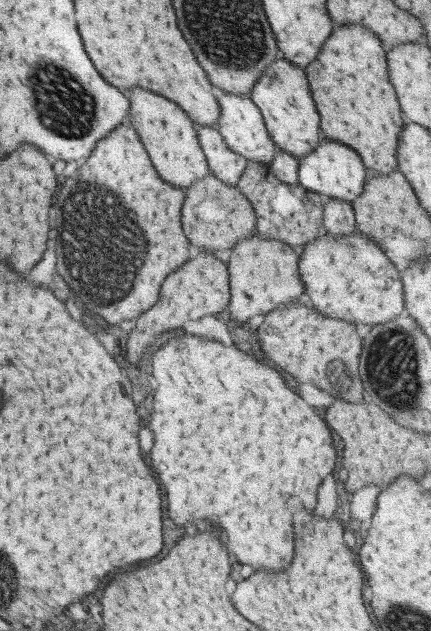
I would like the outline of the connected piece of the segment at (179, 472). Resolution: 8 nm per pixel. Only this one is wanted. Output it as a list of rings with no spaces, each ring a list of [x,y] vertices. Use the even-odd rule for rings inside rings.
[[[189,333],[183,334],[182,337],[170,339],[164,347],[160,347],[152,355],[152,373],[154,373],[154,379],[158,381],[158,391],[156,391],[154,401],[152,401],[154,403],[154,413],[150,415],[150,431],[154,433],[154,447],[152,447],[150,459],[152,459],[154,473],[158,475],[160,483],[164,485],[170,519],[178,527],[184,527],[188,523],[196,525],[200,519],[210,521],[212,525],[218,525],[224,531],[226,541],[232,545],[232,551],[236,553],[240,563],[266,565],[266,557],[268,557],[268,567],[252,567],[254,571],[258,571],[258,569],[272,569],[272,571],[288,569],[290,563],[292,563],[292,555],[294,555],[292,505],[288,507],[288,499],[292,499],[292,497],[300,499],[304,511],[314,513],[318,487],[334,469],[336,449],[332,447],[332,435],[330,435],[330,429],[326,427],[326,423],[316,415],[316,411],[306,401],[302,401],[294,391],[288,389],[286,381],[282,379],[282,375],[278,371],[274,371],[274,369],[270,369],[262,363],[256,363],[248,353],[224,347],[222,343],[202,341],[200,337],[192,337]]]

